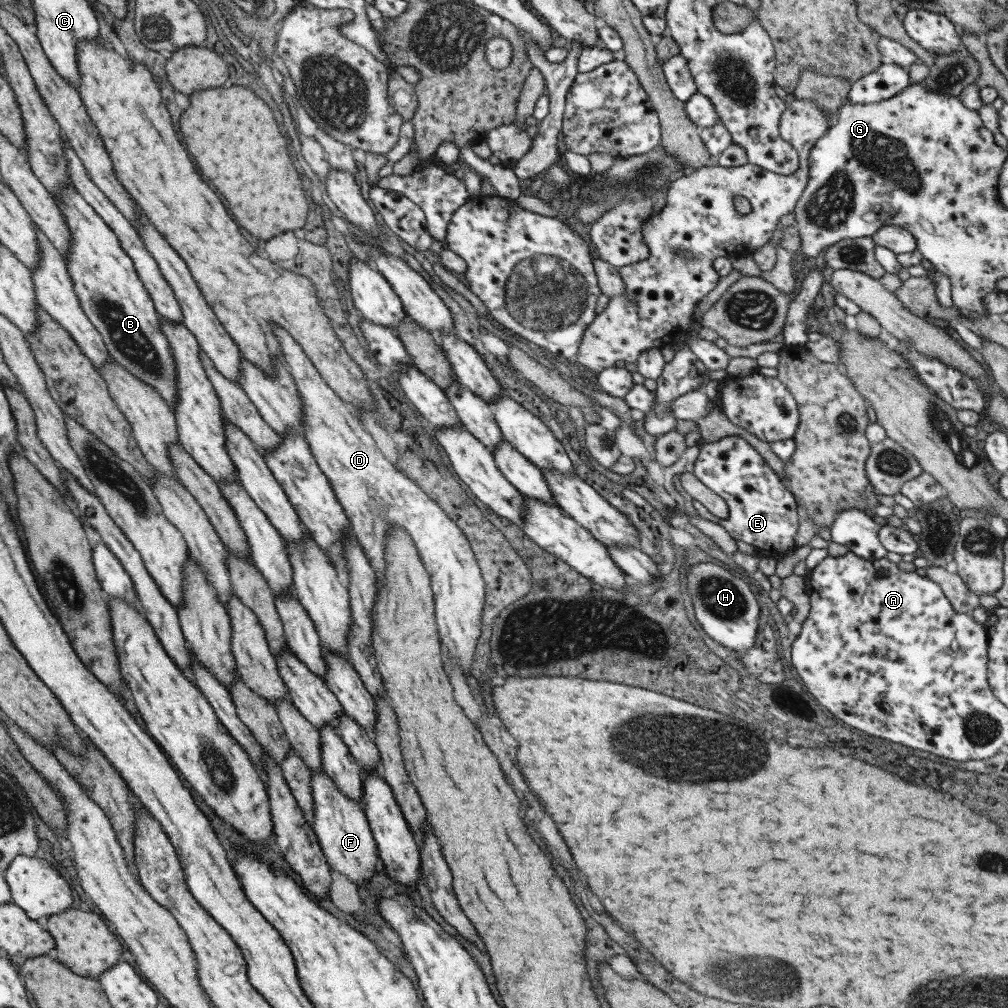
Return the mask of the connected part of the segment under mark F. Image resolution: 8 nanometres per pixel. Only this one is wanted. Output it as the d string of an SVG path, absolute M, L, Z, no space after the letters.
M324 771L311 772L311 787L314 801L313 829L330 870L336 869L348 875L358 887L366 884L366 880L370 880L379 868L380 858L374 853L376 841L366 818L364 804L348 798Z

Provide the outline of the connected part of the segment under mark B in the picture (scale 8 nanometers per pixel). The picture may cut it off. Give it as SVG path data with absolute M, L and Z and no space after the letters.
M64 187L59 197L54 198L71 232L69 251L63 256L68 274L74 283L82 311L98 329L105 342L107 352L118 364L126 367L135 377L141 378L147 385L152 385L172 409L177 403L175 381L175 360L171 353L166 335L161 329L161 317L150 298L146 287L136 272L133 260L126 254L114 231L102 220L102 217L82 198L74 187Z

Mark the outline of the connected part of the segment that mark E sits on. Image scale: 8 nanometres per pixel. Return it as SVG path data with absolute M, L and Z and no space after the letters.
M728 435L714 443L702 442L700 448L692 474L710 491L726 500L728 516L726 519L717 518L704 508L700 501L694 500L693 506L698 515L709 522L722 526L735 541L740 540L756 549L768 550L773 555L795 550L797 548L795 538L800 520L795 496L780 480L778 474L761 458L760 453L756 453L752 445L739 435Z

